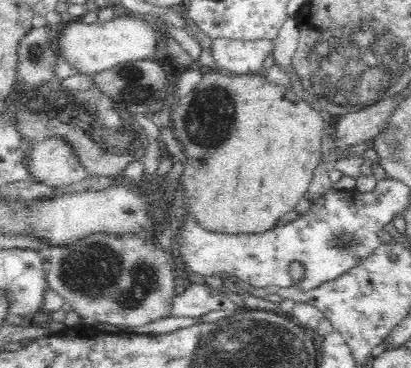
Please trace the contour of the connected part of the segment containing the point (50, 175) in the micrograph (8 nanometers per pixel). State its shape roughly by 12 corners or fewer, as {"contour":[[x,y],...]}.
{"contour":[[57,140],[32,148],[32,182],[54,191],[90,177]]}

